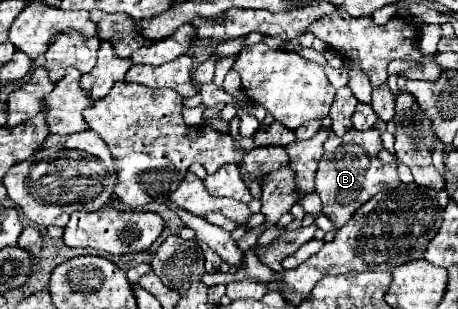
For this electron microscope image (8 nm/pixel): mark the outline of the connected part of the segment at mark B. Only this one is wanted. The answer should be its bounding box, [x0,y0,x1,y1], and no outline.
[315,129,399,229]

